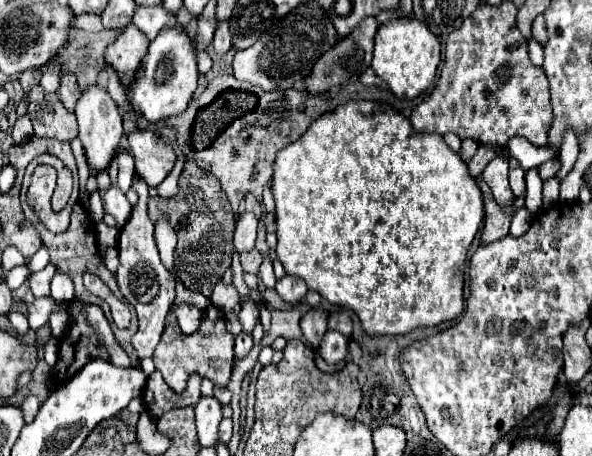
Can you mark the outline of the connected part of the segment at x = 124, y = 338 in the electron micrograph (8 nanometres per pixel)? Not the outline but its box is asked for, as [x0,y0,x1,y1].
[114,313,138,365]

